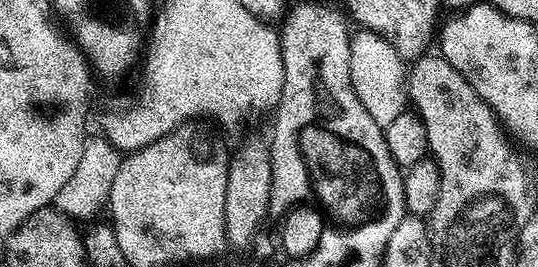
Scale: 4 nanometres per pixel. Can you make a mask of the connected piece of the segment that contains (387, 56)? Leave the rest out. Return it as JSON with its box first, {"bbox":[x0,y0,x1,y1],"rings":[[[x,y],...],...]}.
{"bbox":[350,30,409,128],"rings":[[[357,30],[351,36],[352,44],[350,53],[352,54],[352,84],[354,93],[358,93],[358,101],[366,105],[366,113],[374,117],[374,121],[379,127],[386,128],[398,113],[402,113],[409,106],[408,89],[406,86],[406,63],[398,57],[394,45],[378,33]]]}

